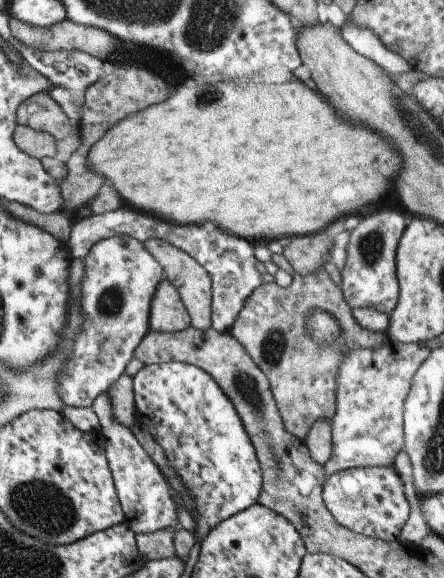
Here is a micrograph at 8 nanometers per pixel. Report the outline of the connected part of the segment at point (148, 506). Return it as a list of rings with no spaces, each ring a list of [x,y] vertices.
[[[101,391],[91,403],[90,409],[97,415],[100,422],[100,432],[104,441],[105,458],[111,473],[116,497],[124,522],[134,532],[150,533],[165,527],[175,527],[178,524],[176,503],[170,496],[169,489],[158,466],[141,448],[134,434],[121,423],[118,423],[111,412],[112,406],[107,391]]]

